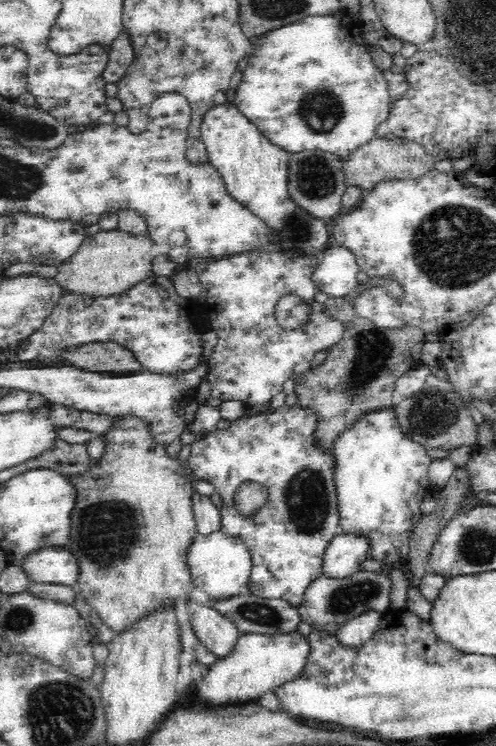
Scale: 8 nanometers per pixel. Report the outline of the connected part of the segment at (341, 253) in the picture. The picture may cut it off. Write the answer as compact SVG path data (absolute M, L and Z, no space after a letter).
M334 245L325 250L319 259L318 264L313 268L312 275L317 292L322 292L330 298L340 298L350 294L359 284L357 272L360 268L354 254L347 248Z

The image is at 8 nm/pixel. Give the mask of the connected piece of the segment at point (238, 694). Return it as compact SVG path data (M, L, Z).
M300 631L275 635L240 633L230 652L219 656L200 681L200 700L216 706L256 702L262 692L272 690L304 672L310 652L310 639Z

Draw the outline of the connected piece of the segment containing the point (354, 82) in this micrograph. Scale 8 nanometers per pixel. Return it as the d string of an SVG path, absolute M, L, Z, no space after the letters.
M343 14L334 16L304 16L297 22L288 22L284 26L274 28L259 37L258 43L253 45L250 53L248 65L244 68L242 82L236 89L234 102L244 115L254 121L266 136L279 146L286 148L289 152L302 152L304 150L320 150L324 152L334 152L342 158L346 158L352 154L366 142L370 142L374 138L374 131L380 124L385 121L391 112L391 96L389 95L389 83L383 76L383 70L373 64L368 54L368 46L365 42L359 42L354 34L353 29L346 25Z

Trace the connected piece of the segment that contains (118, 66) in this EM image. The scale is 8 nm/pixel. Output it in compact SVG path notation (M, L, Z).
M122 30L112 44L110 50L110 62L105 71L105 80L108 83L117 83L128 72L132 60L136 56L132 34L128 30Z

